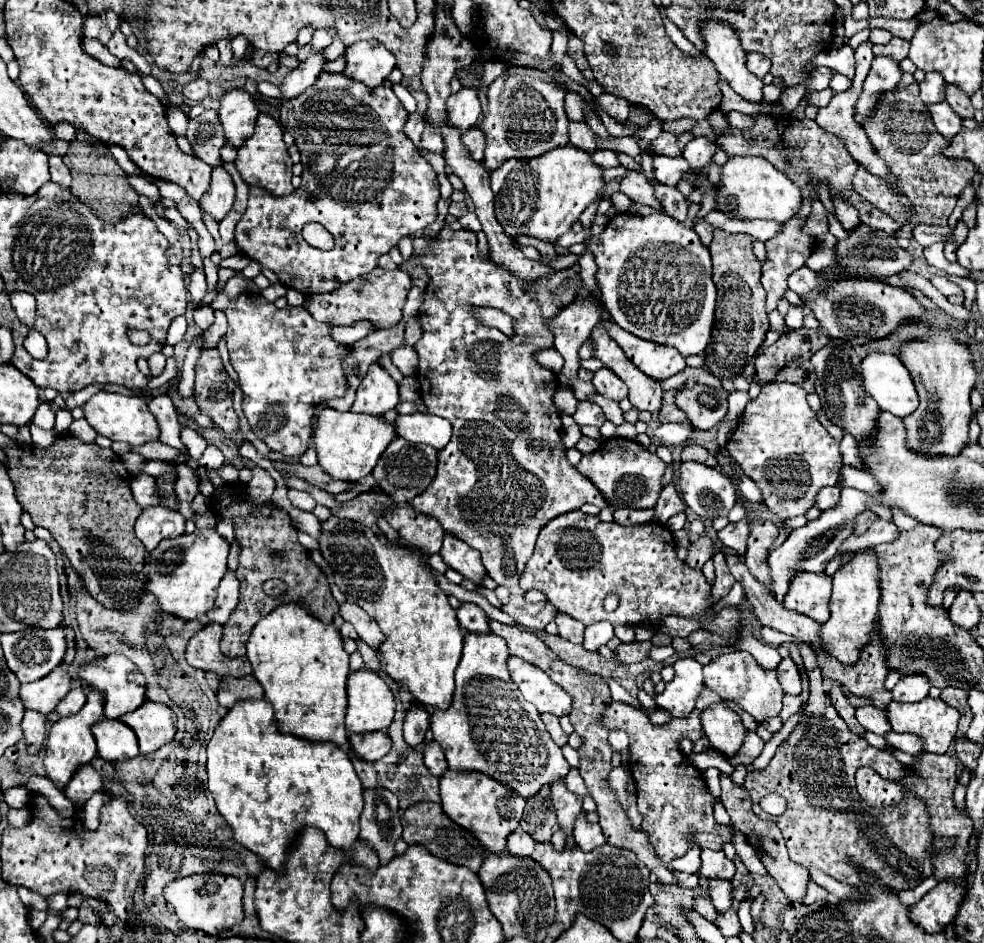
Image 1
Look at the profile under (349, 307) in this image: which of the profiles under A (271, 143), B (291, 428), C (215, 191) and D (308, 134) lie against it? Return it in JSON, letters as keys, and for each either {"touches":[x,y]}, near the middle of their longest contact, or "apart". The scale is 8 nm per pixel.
{"A":"apart","B":{"touches":[317,319]},"C":"apart","D":{"touches":[342,283]}}

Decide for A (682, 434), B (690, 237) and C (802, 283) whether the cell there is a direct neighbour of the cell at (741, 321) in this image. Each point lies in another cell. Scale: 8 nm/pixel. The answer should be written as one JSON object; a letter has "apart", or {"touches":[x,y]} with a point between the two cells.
{"A":"apart","B":{"touches":[716,298]},"C":"apart"}

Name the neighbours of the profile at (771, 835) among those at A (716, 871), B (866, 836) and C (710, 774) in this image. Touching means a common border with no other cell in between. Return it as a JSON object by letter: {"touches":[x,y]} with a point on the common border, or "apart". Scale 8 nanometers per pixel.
{"A":"apart","B":{"touches":[776,825]},"C":{"touches":[719,786]}}

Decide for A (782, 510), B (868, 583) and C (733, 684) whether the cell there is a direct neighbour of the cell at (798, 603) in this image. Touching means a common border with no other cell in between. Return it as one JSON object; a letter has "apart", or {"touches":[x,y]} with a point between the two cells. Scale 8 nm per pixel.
{"A":"apart","B":{"touches":[829,602]},"C":"apart"}

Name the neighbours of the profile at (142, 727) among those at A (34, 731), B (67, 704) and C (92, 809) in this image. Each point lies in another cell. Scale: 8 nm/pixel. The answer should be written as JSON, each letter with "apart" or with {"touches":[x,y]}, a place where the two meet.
{"A":"apart","B":"apart","C":"apart"}

